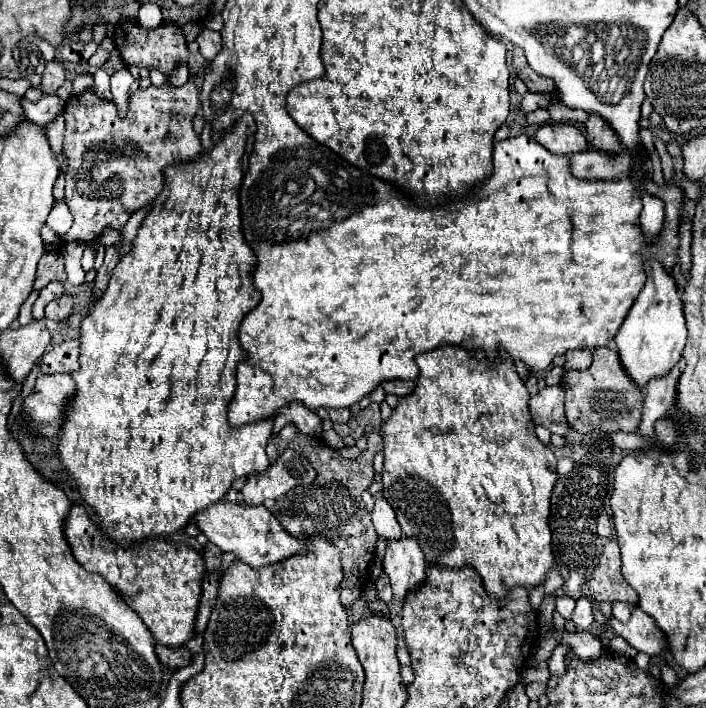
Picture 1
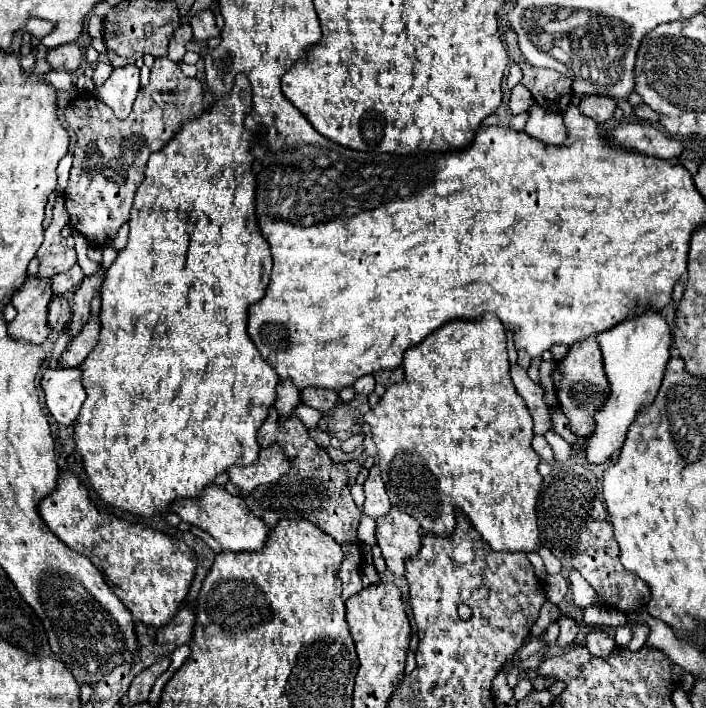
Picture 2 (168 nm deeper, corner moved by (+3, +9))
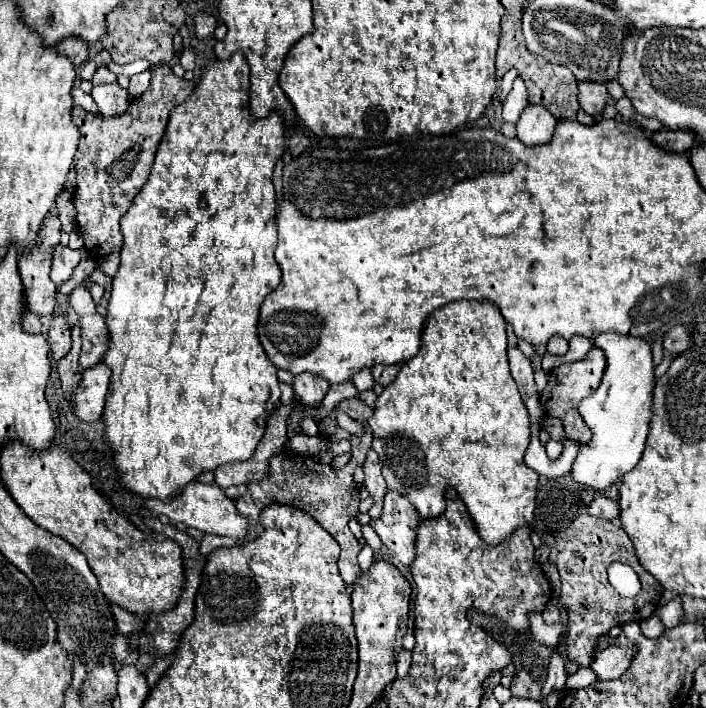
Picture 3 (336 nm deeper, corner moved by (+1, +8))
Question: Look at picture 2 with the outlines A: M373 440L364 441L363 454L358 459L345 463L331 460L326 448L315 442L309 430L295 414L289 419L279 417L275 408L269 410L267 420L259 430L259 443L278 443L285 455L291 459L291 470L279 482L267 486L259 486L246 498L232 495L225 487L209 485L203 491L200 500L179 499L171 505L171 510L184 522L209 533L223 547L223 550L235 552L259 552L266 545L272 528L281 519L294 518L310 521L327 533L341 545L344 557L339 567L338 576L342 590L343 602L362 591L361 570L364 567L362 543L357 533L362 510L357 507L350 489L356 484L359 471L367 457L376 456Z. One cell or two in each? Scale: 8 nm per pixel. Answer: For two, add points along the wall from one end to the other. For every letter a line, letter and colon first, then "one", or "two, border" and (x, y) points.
A: two, border (244, 498), (243, 500), (249, 508), (271, 528)

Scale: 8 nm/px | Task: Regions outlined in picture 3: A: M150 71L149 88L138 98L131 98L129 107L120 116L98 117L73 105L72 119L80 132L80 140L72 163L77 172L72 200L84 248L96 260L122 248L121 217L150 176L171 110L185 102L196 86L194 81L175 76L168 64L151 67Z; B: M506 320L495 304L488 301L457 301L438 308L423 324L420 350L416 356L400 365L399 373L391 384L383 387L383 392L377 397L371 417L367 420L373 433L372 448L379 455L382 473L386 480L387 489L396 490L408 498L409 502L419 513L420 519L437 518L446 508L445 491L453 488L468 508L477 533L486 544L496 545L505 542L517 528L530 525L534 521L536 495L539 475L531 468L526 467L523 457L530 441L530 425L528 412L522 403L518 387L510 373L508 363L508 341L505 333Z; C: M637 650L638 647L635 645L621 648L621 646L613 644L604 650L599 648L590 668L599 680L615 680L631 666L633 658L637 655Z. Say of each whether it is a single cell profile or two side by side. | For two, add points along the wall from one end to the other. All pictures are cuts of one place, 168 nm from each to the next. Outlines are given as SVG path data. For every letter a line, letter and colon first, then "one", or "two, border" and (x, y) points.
A: one
B: one
C: one

